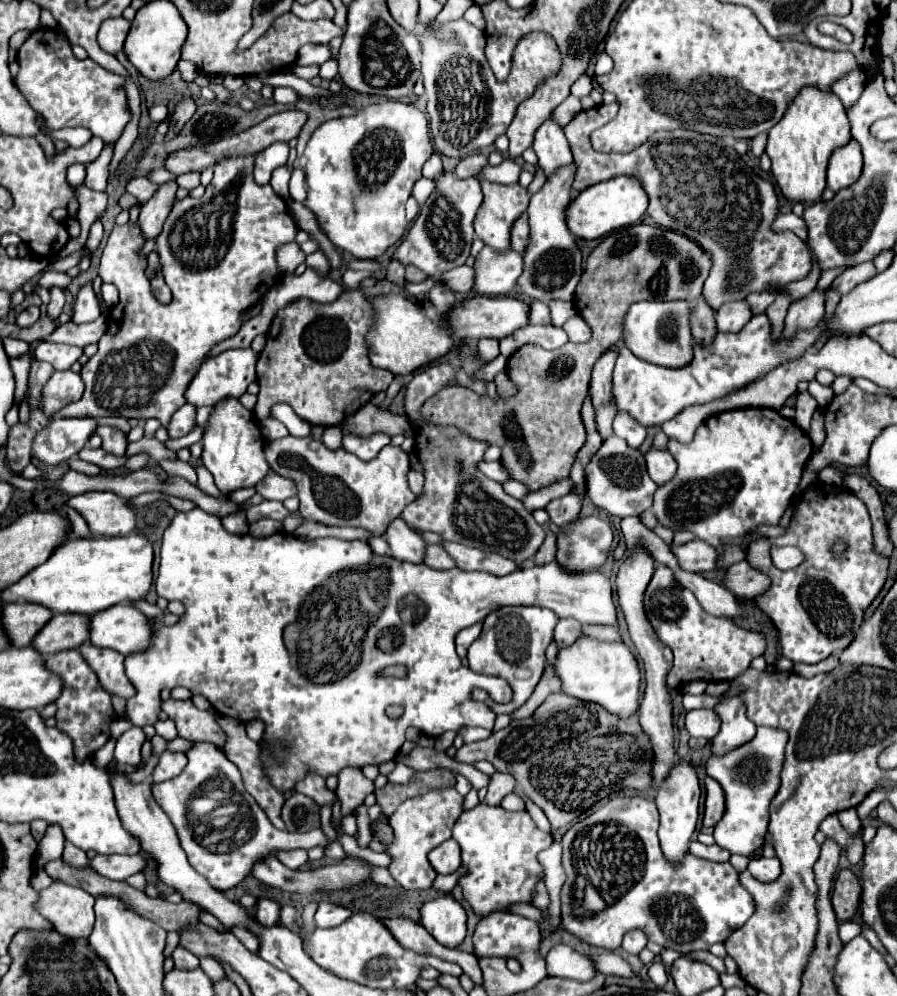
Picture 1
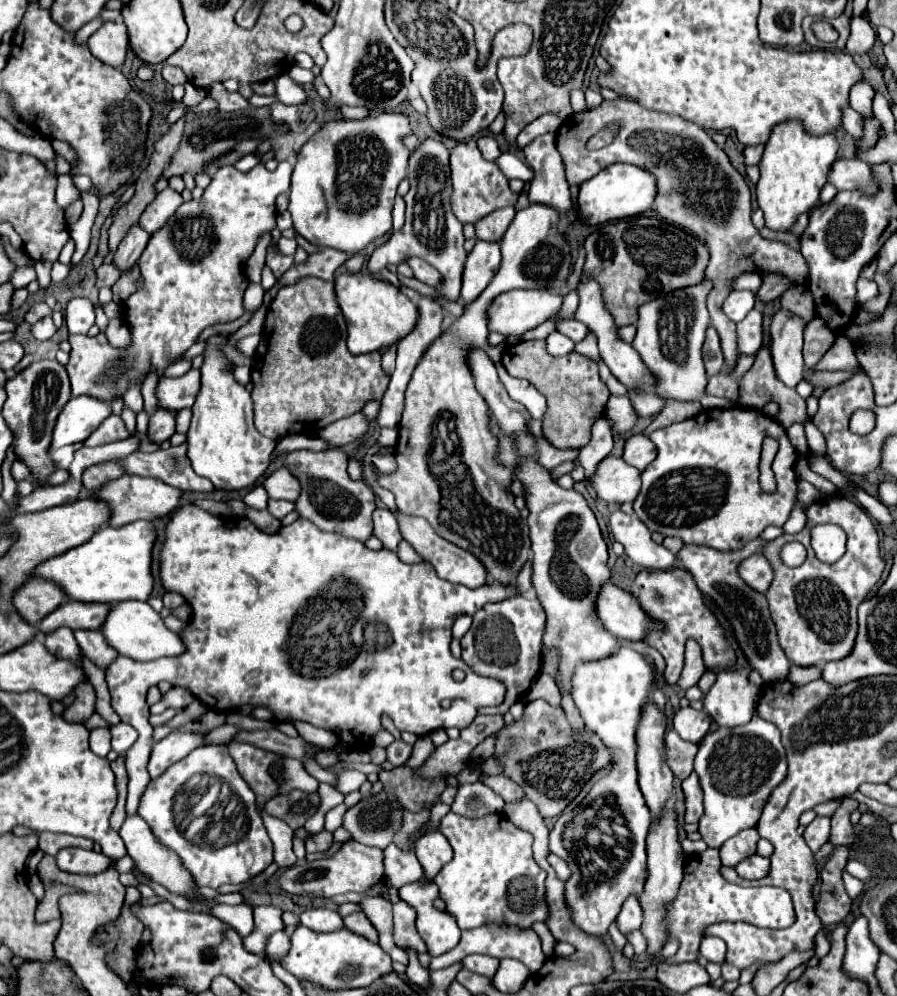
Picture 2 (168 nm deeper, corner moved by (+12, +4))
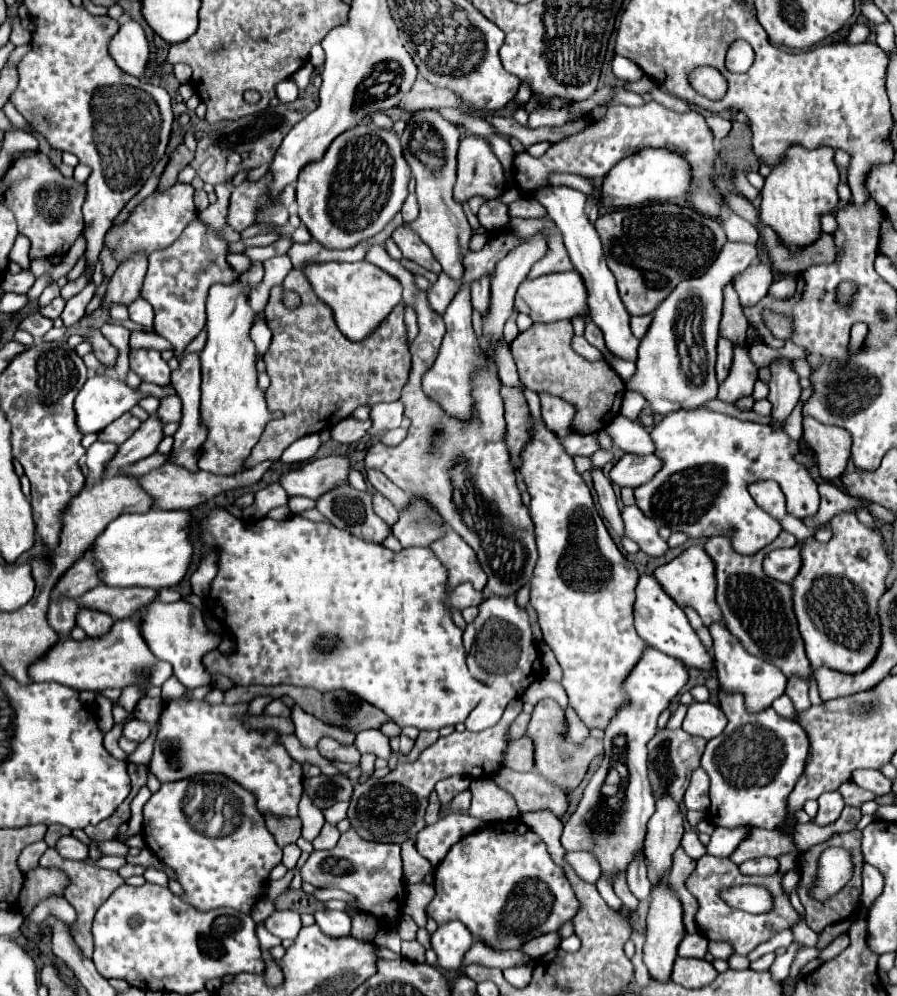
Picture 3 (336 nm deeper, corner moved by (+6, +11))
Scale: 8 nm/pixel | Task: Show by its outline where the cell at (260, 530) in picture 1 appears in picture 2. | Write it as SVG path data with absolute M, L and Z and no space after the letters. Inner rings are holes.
M270 500L268 502L268 510L278 518L278 520L282 520L288 512L292 512L296 506L294 506L294 502L286 502L286 500Z

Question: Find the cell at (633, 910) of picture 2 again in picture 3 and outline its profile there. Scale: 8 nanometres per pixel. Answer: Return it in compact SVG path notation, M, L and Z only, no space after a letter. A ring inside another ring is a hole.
M640 859L630 863L630 869L626 871L626 881L628 881L628 887L630 887L630 891L634 893L636 899L646 901L650 897L652 883L646 875L646 863L642 863Z

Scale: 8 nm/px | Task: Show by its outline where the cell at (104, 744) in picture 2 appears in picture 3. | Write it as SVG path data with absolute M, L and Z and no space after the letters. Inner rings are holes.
M96 695L96 703L98 703L98 727L102 733L108 733L114 727L112 703L102 695Z

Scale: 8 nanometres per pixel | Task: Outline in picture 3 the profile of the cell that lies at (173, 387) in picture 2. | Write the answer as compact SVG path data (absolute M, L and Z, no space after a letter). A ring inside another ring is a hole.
M94 375L90 377L82 391L78 393L76 401L74 401L74 409L76 409L76 425L80 429L80 433L100 433L104 427L108 427L114 419L118 419L122 413L130 411L142 397L158 397L158 399L164 399L164 397L170 397L170 395L176 395L176 389L172 385L154 385L154 383L140 383L140 387L134 391L130 389L126 383L110 377L110 375Z

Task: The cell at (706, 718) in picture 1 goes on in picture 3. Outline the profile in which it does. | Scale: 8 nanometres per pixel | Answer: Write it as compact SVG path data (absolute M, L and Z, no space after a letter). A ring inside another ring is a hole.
M692 703L688 707L686 719L682 723L682 729L694 737L714 739L718 737L726 727L726 715L720 707L712 703Z

